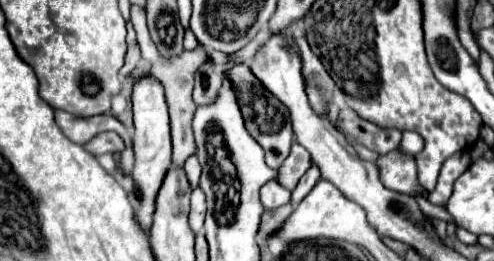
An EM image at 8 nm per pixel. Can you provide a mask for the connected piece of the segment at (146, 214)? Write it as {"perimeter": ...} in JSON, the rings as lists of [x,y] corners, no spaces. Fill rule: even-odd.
{"perimeter":[[[144,74],[134,80],[132,88],[132,112],[134,112],[134,156],[136,164],[132,170],[132,178],[142,192],[142,198],[136,208],[136,220],[140,226],[148,232],[152,224],[154,214],[154,198],[162,184],[162,178],[166,170],[170,168],[170,156],[172,156],[172,142],[170,142],[170,120],[168,120],[168,106],[164,98],[164,88],[160,86],[160,80],[156,80],[152,74]]]}

